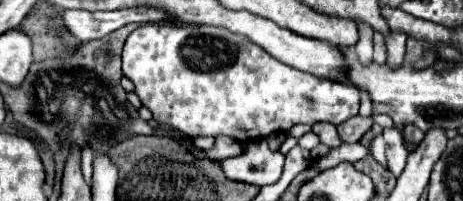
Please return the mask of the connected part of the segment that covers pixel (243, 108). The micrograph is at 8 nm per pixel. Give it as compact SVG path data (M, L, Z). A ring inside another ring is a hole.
M142 24L126 40L122 52L122 70L136 86L142 104L154 114L154 120L174 126L186 136L226 134L238 142L266 138L274 132L288 132L294 124L330 122L334 126L358 114L360 90L348 82L322 80L300 72L276 58L248 36L234 34L222 26L176 26L176 24Z

